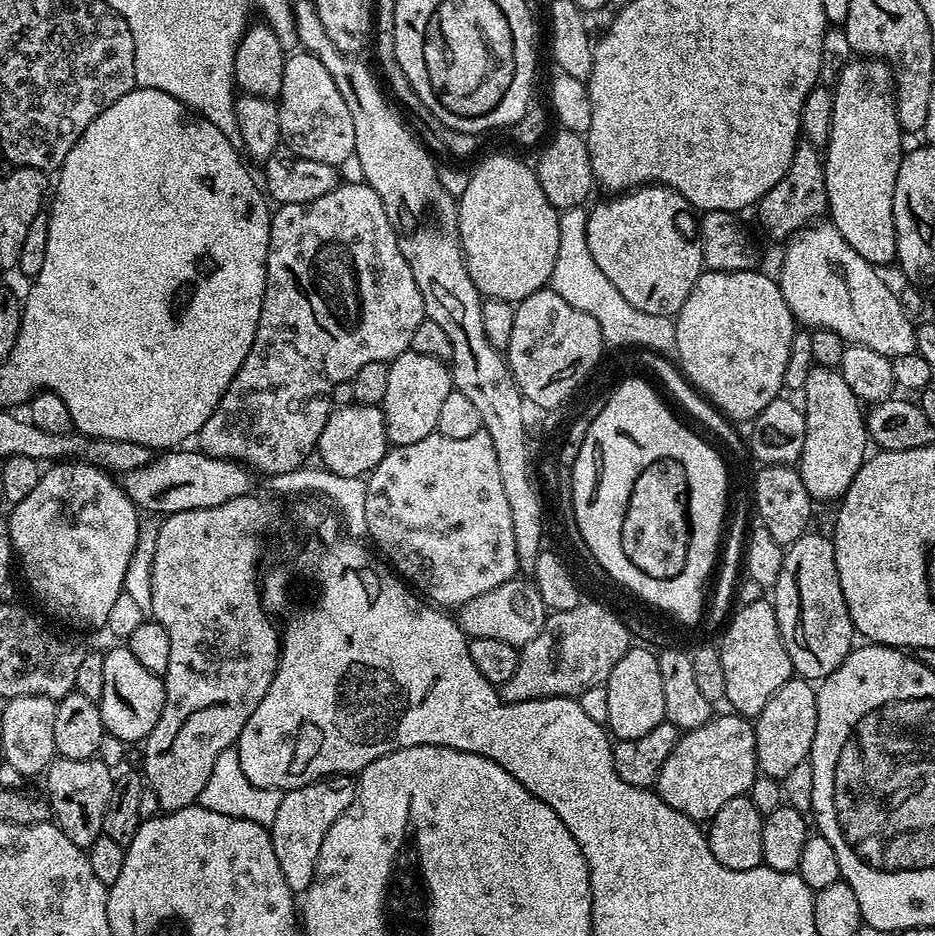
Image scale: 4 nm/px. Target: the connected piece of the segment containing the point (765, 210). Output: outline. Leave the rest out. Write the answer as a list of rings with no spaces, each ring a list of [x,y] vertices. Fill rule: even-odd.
[[[807,142],[797,143],[790,170],[786,170],[782,182],[778,182],[774,190],[770,190],[760,199],[754,212],[760,215],[761,226],[774,239],[784,242],[795,236],[801,228],[807,228],[809,224],[819,221],[827,211],[828,199],[821,149]]]

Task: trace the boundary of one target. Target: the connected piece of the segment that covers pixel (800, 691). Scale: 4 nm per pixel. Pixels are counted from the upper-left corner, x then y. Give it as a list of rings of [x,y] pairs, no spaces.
[[[803,678],[788,680],[762,706],[759,716],[755,717],[756,729],[756,766],[763,775],[772,776],[776,781],[784,779],[798,762],[808,760],[812,754],[814,730],[818,728],[818,702],[816,688]]]

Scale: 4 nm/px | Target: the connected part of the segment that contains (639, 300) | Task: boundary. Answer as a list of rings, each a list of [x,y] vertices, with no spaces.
[[[646,184],[604,199],[608,200],[593,203],[587,209],[586,246],[590,246],[590,254],[594,262],[598,262],[598,270],[610,278],[618,294],[622,294],[630,306],[646,310],[646,314],[675,317],[682,310],[682,302],[690,298],[690,290],[694,290],[701,272],[705,271],[697,213],[682,194],[662,184]]]

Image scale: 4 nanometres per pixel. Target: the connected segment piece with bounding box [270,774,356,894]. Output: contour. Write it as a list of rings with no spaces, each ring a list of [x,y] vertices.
[[[348,774],[316,780],[313,784],[289,788],[284,792],[270,831],[274,858],[278,858],[282,878],[286,878],[286,886],[290,886],[292,893],[303,894],[308,891],[310,882],[314,882],[314,870],[318,866],[318,853],[322,851],[326,830],[338,822],[340,815],[351,806],[355,797],[356,785]]]

